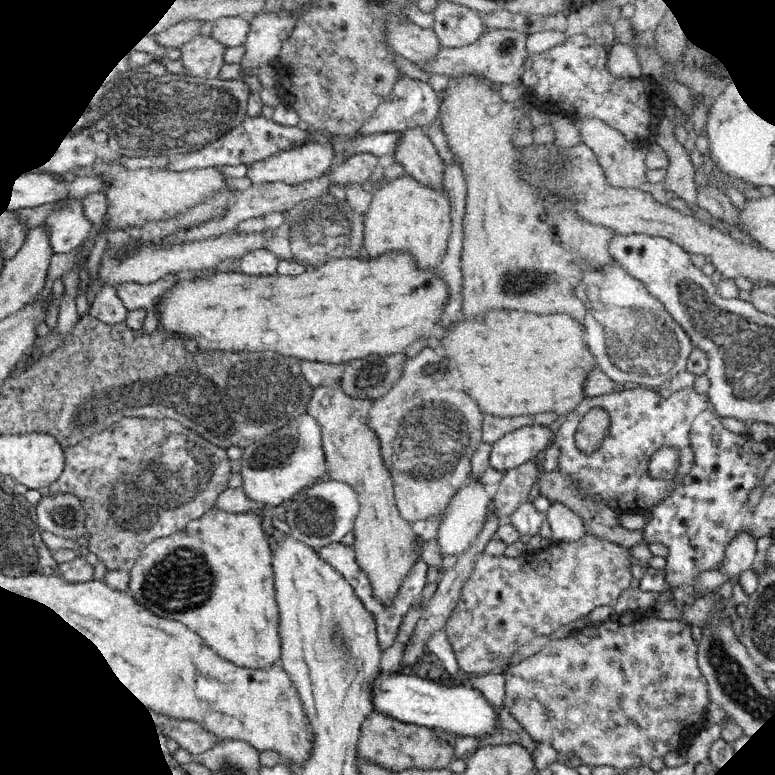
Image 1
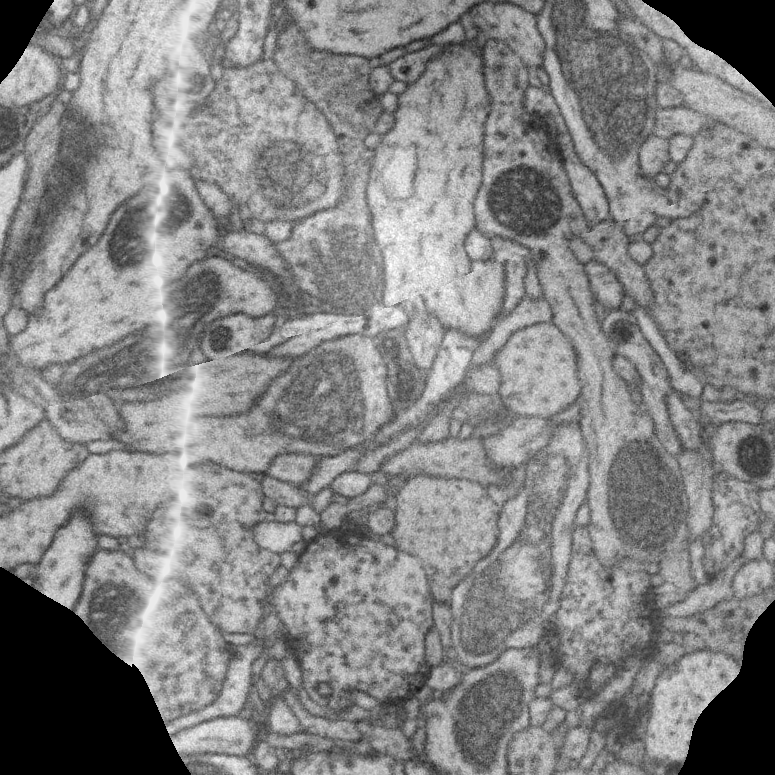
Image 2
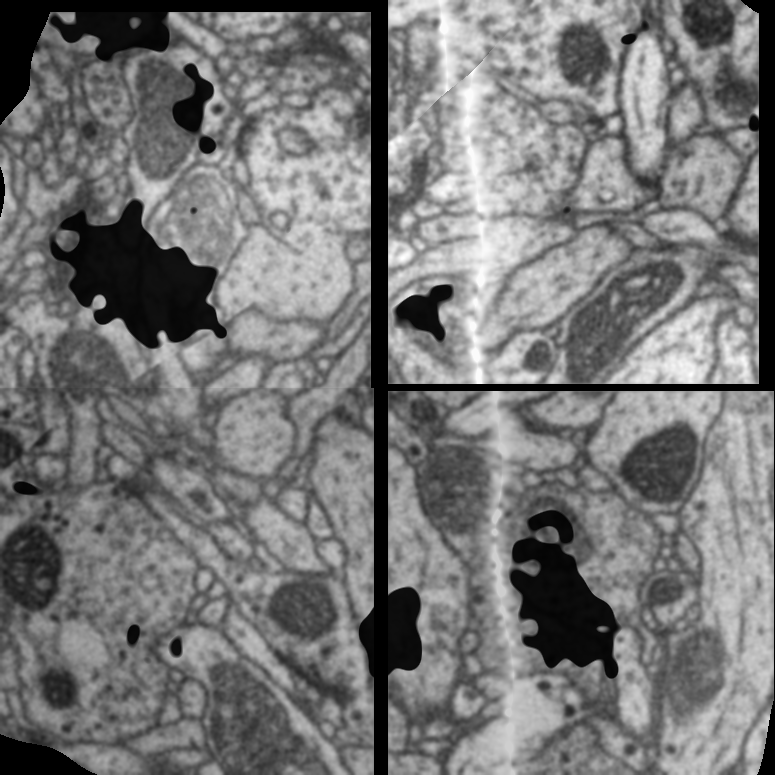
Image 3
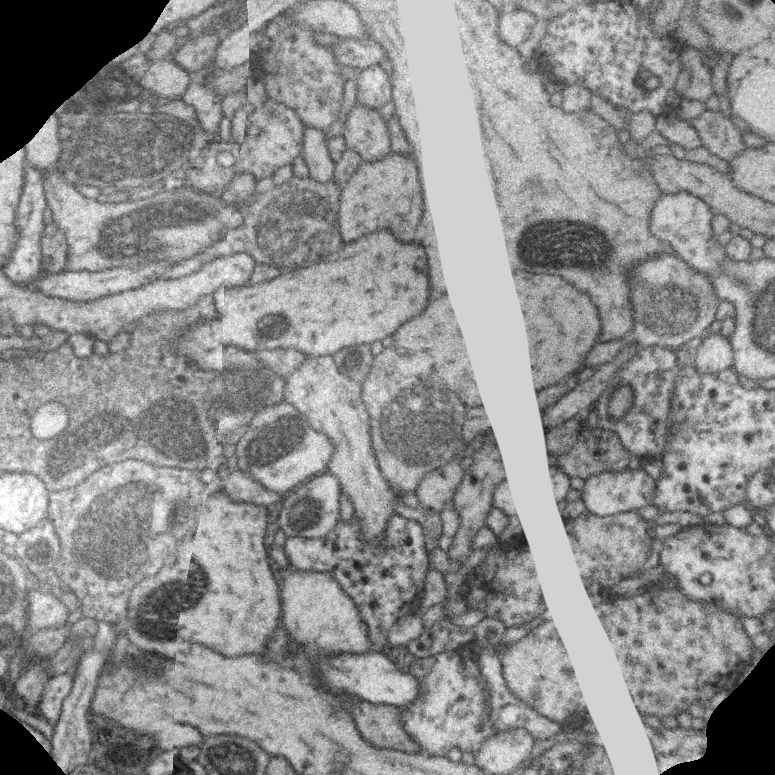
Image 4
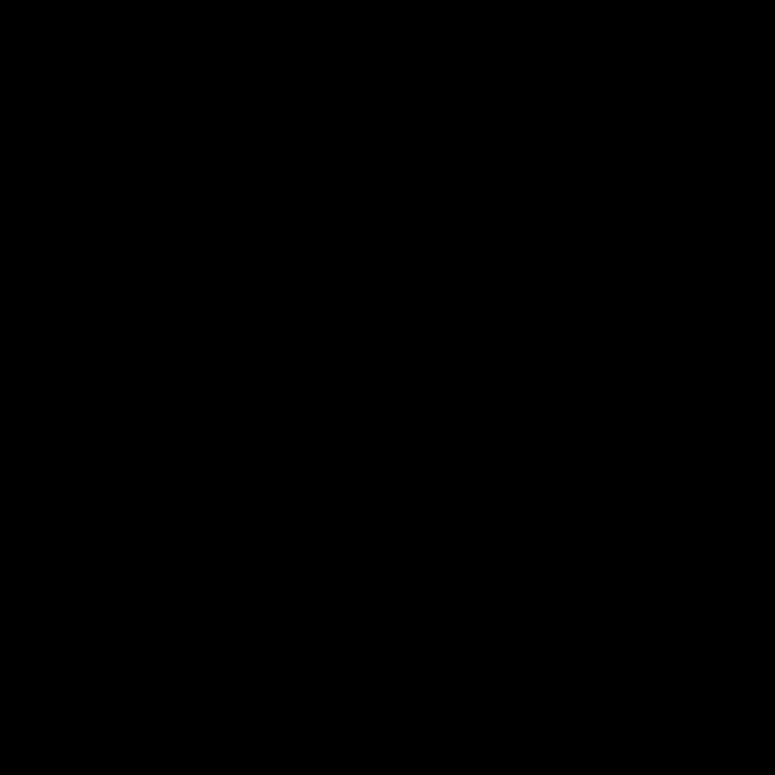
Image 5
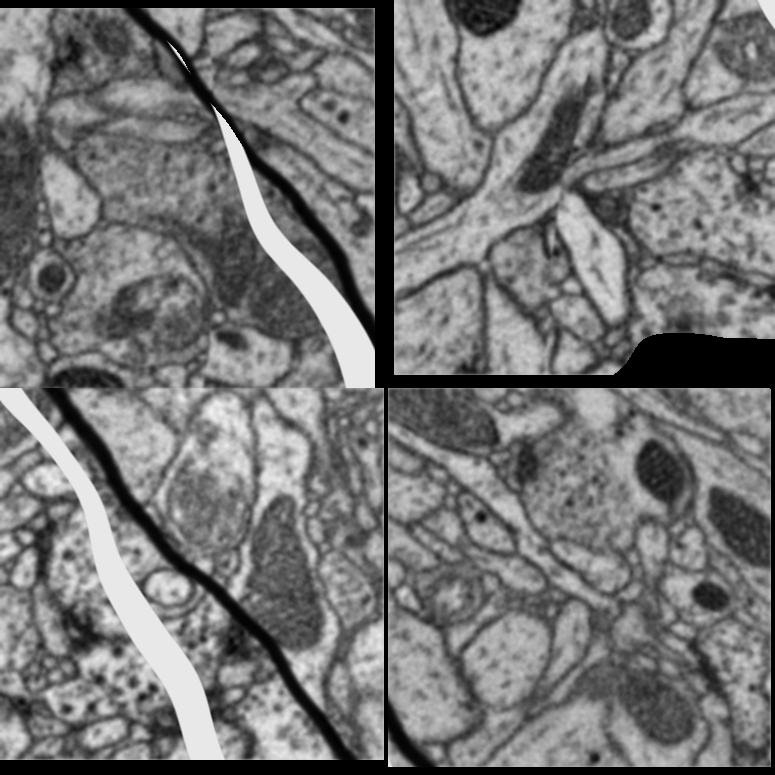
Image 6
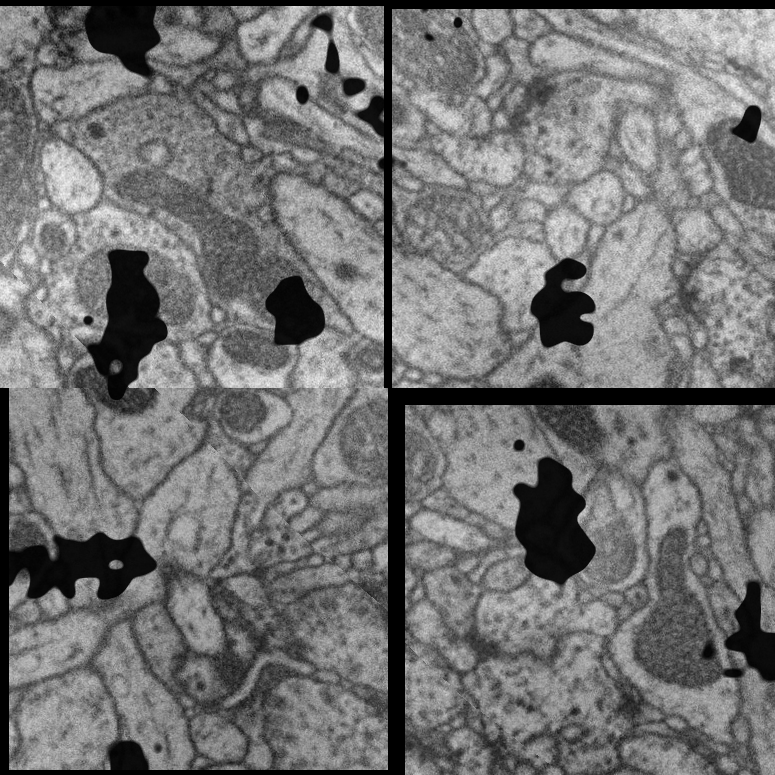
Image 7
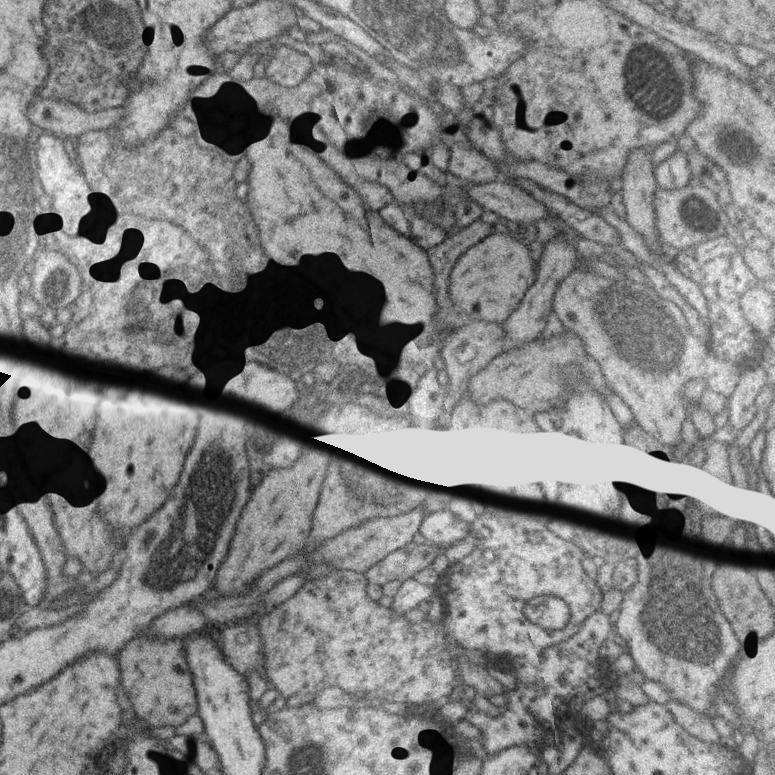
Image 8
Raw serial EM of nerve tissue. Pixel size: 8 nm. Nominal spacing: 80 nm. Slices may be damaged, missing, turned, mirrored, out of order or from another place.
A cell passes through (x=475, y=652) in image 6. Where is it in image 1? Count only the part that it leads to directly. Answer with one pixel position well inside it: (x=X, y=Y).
(x=404, y=213)

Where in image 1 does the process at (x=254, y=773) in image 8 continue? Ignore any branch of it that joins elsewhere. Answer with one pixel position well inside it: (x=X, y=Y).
(x=462, y=710)

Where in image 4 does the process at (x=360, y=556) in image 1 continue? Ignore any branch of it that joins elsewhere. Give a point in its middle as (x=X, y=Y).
(x=332, y=403)

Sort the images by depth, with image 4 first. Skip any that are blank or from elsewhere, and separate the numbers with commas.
4, 7, 1, 6, 8, 3, 2

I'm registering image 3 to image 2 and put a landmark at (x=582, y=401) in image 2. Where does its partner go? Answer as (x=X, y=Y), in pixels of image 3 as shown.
(x=213, y=418)

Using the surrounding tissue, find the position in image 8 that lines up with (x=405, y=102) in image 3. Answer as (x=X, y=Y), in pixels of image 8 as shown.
(x=460, y=687)

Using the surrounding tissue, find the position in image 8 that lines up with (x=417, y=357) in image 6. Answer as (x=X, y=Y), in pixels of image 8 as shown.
(x=51, y=755)

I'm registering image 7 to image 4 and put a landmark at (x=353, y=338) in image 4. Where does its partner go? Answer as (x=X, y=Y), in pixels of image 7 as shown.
(x=400, y=346)

